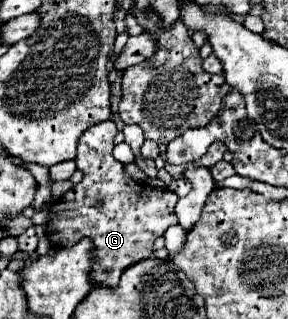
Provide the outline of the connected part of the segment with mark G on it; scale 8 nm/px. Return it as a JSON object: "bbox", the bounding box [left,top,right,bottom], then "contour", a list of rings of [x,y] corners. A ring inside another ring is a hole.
{"bbox":[45,121,179,289],"contour":[[[103,121],[81,135],[75,163],[83,171],[83,179],[51,205],[45,227],[53,247],[73,247],[83,237],[89,237],[93,243],[91,283],[111,289],[117,287],[119,277],[127,267],[151,257],[153,241],[161,237],[167,227],[177,223],[175,205],[179,201],[173,191],[153,189],[125,177],[123,165],[115,161],[111,153],[115,133],[115,123]],[[111,184],[117,185],[111,189]],[[99,201],[101,207],[95,207]]]}

